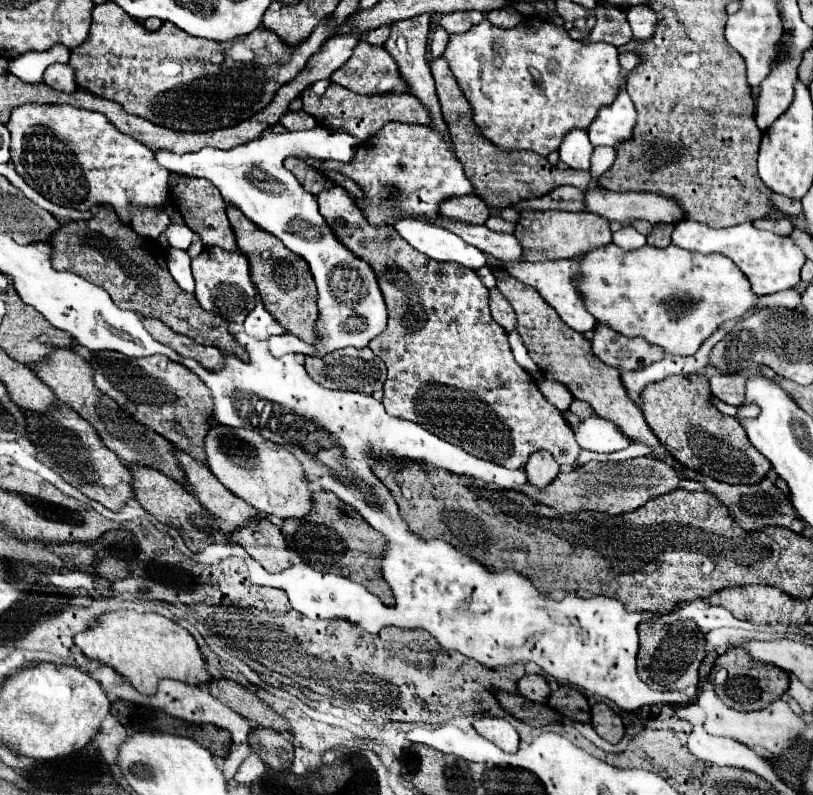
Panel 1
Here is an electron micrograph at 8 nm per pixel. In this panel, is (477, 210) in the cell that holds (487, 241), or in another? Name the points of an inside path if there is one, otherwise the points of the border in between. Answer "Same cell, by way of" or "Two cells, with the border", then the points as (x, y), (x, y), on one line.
Two cells, with the border (439, 215), (441, 215), (443, 219), (462, 221), (471, 225), (485, 225)

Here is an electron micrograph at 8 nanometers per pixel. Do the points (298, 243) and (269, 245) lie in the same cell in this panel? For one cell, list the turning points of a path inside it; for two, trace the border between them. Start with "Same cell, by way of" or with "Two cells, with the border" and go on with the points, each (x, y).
Two cells, with the border (227, 205), (238, 208), (250, 222), (279, 238), (288, 250), (291, 250), (296, 256), (303, 258), (308, 263), (317, 288), (319, 316), (315, 321)

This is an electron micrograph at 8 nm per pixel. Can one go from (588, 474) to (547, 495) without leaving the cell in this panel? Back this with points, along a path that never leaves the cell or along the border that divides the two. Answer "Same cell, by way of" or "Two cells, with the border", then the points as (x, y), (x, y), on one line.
Same cell, by way of (570, 490)

